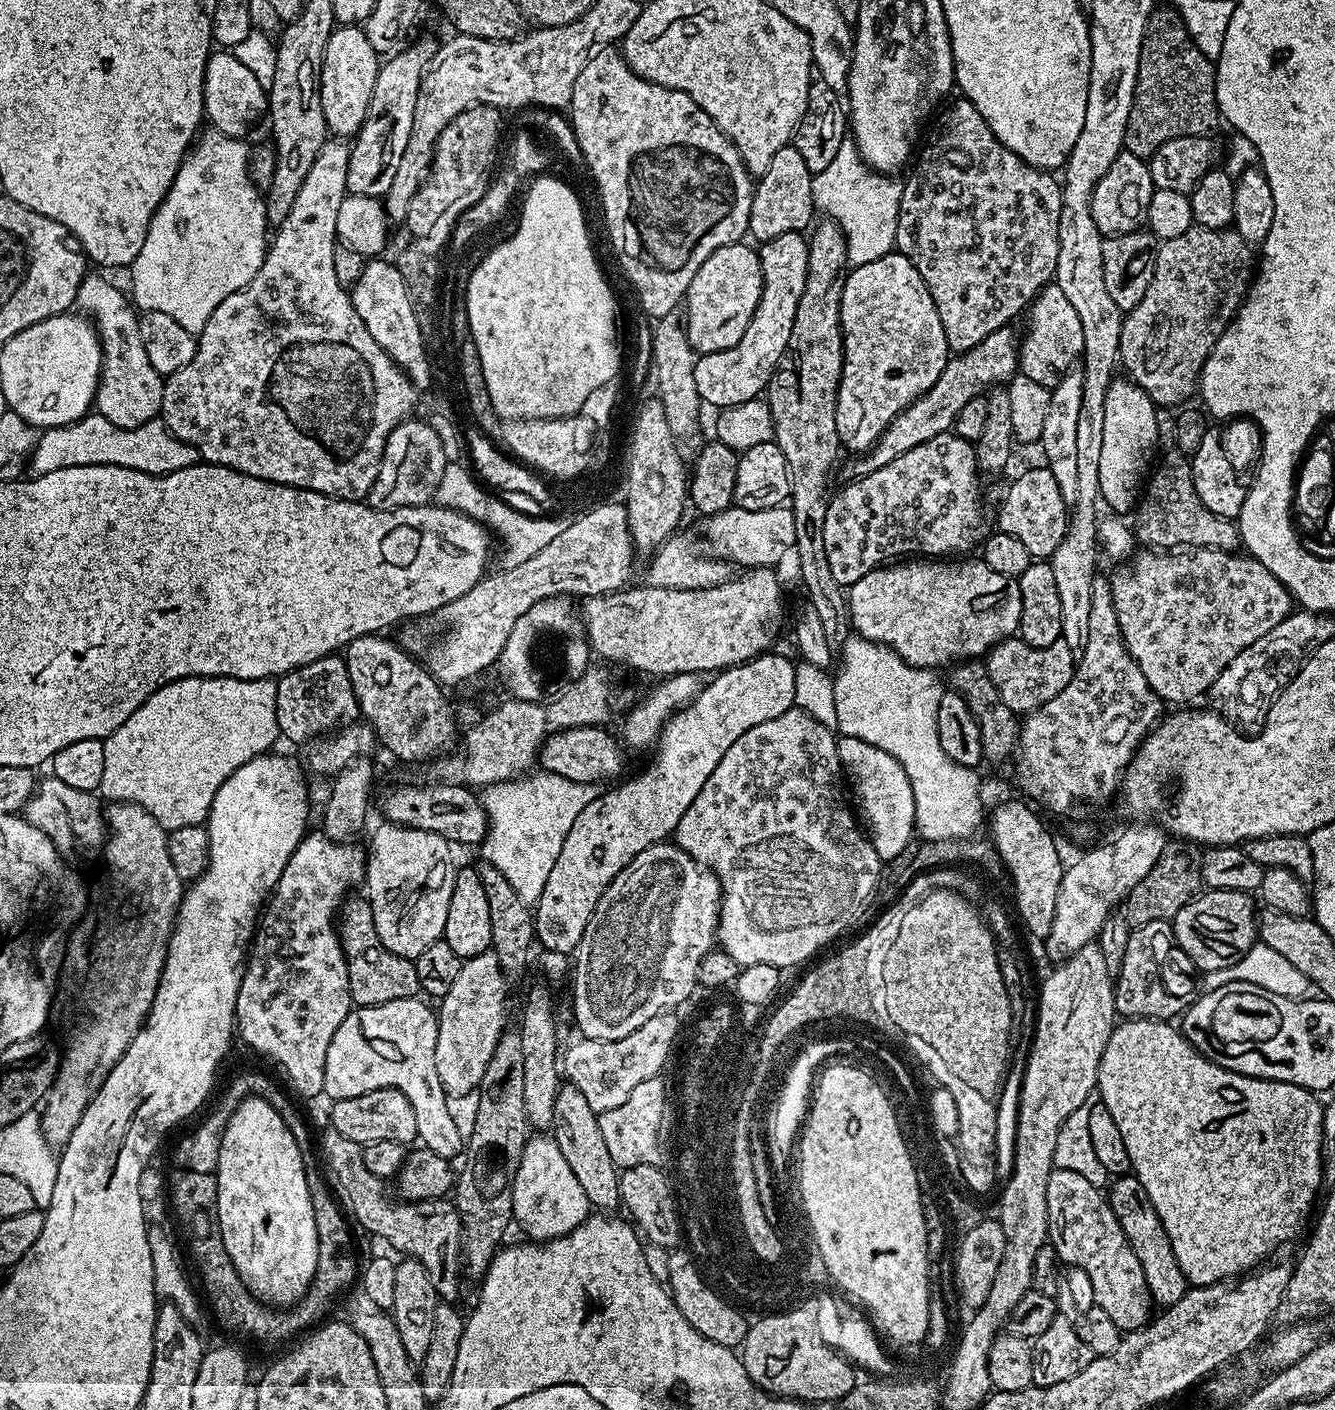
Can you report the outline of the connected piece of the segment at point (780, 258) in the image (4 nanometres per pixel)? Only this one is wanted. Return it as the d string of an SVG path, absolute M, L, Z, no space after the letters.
M799 232L778 234L778 238L763 241L759 245L762 262L762 294L758 306L754 310L754 318L750 318L750 326L746 326L746 334L738 338L734 346L726 350L703 353L696 362L696 381L698 394L705 405L713 404L713 409L738 406L744 400L755 400L768 387L768 379L775 372L776 362L782 358L786 350L786 342L790 342L790 330L794 326L794 314L798 310L798 298L802 298L802 290L806 286L806 270L808 269L808 242Z

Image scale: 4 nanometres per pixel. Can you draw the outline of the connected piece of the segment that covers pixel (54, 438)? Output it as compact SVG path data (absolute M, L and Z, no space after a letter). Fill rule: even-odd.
M89 414L75 420L73 424L43 429L36 437L36 445L30 457L30 472L32 476L41 476L53 470L66 470L66 466L109 464L142 470L151 476L165 476L174 470L186 470L186 466L199 463L200 451L178 439L164 425L163 419L151 420L137 428L123 428L114 426L114 422L105 416Z

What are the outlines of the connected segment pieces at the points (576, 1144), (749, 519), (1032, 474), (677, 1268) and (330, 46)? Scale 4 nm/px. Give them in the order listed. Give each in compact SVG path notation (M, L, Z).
M565 1083L558 1090L551 1131L558 1142L558 1150L562 1150L570 1170L574 1170L578 1177L578 1183L586 1193L589 1205L596 1210L619 1209L620 1172L606 1150L606 1142L600 1129L600 1117L586 1102L586 1098L582 1098L582 1090L578 1090L573 1084Z
M733 506L707 517L703 523L703 539L707 547L719 559L727 560L733 565L741 564L741 569L744 570L772 568L787 552L791 553L795 546L794 514L788 506L766 510L742 510Z
M1047 466L1032 468L1024 472L1008 488L1004 501L1000 504L999 531L1010 534L1030 550L1033 558L1050 558L1054 550L1062 542L1068 529L1070 506L1062 498L1062 490L1058 490L1058 482L1054 482L1054 474L1050 474Z
M680 1246L669 1251L669 1280L667 1291L672 1297L672 1303L682 1310L682 1318L686 1318L688 1326L697 1336L710 1338L710 1342L718 1342L718 1346L726 1346L733 1350L739 1349L744 1343L750 1327L747 1315L738 1310L728 1308L709 1292L704 1283L705 1273L698 1263L696 1256L687 1247Z
M340 26L330 34L320 71L320 97L322 114L326 114L328 130L333 137L352 138L360 131L381 63L381 57L374 46L370 46L370 38L366 38L363 27Z

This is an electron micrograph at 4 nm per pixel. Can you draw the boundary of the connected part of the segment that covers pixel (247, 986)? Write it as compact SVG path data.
M312 830L300 841L300 845L294 850L290 862L286 862L286 870L282 870L282 878L278 878L276 887L263 909L262 915L258 920L258 927L254 933L254 939L250 945L250 955L244 969L242 986L238 990L238 1002L236 1003L236 1027L235 1031L253 1048L256 1052L261 1052L264 1056L269 1056L272 1060L277 1060L284 1067L284 1072L288 1075L288 1080L304 1096L320 1096L324 1091L324 1075L326 1074L326 1050L330 1050L330 1038L334 1038L334 1030L342 1026L346 1014L352 1011L352 995L350 994L350 982L348 981L348 967L344 951L340 945L337 925L334 917L338 909L344 903L350 890L355 884L363 885L366 880L366 852L362 847L355 848L357 845L352 842L337 842L325 836L323 831Z

